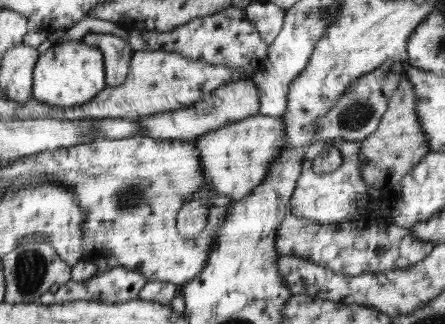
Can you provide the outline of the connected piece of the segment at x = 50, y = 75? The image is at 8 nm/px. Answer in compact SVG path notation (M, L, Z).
M82 40L53 44L40 54L40 60L33 68L32 99L51 107L87 104L108 86L104 66L104 54L101 50L83 43Z

